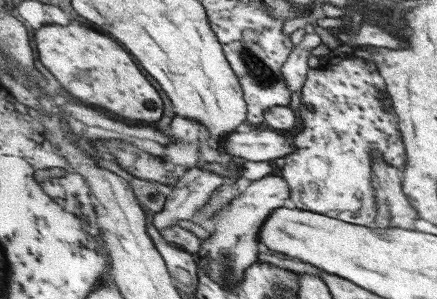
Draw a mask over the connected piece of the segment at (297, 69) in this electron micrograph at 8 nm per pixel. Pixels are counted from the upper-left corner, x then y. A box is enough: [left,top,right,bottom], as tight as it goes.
[282,33,321,92]

